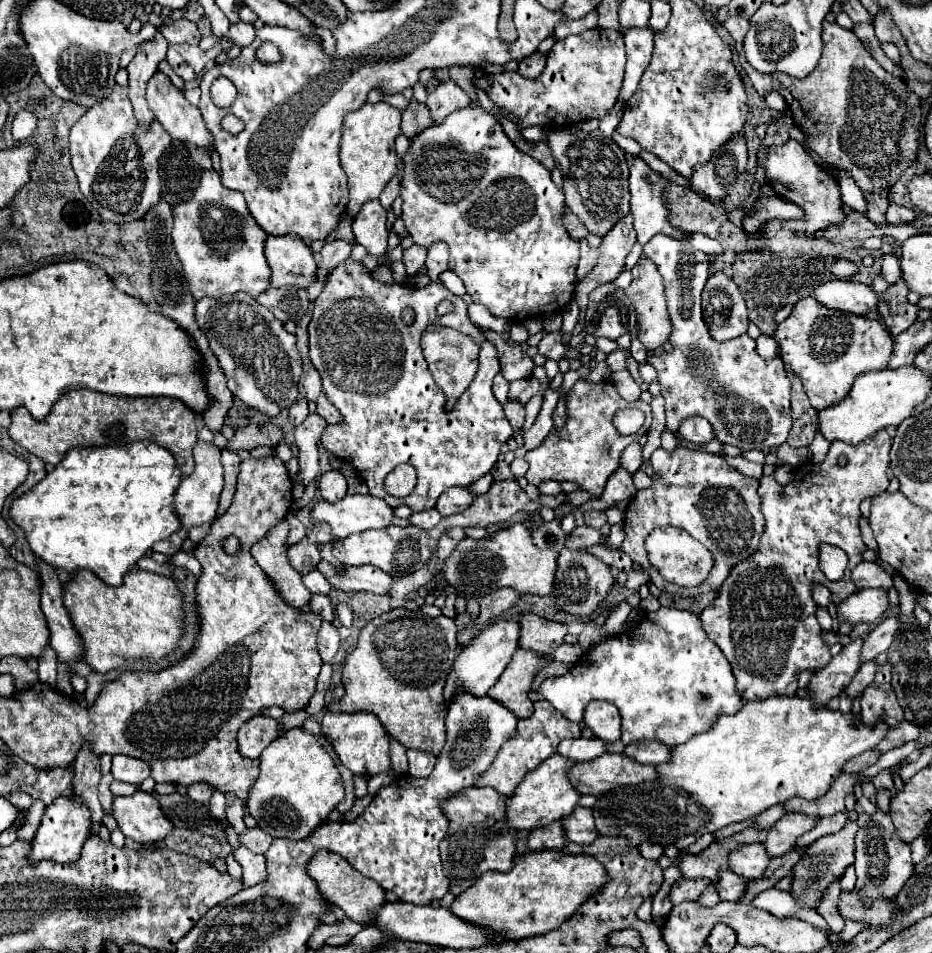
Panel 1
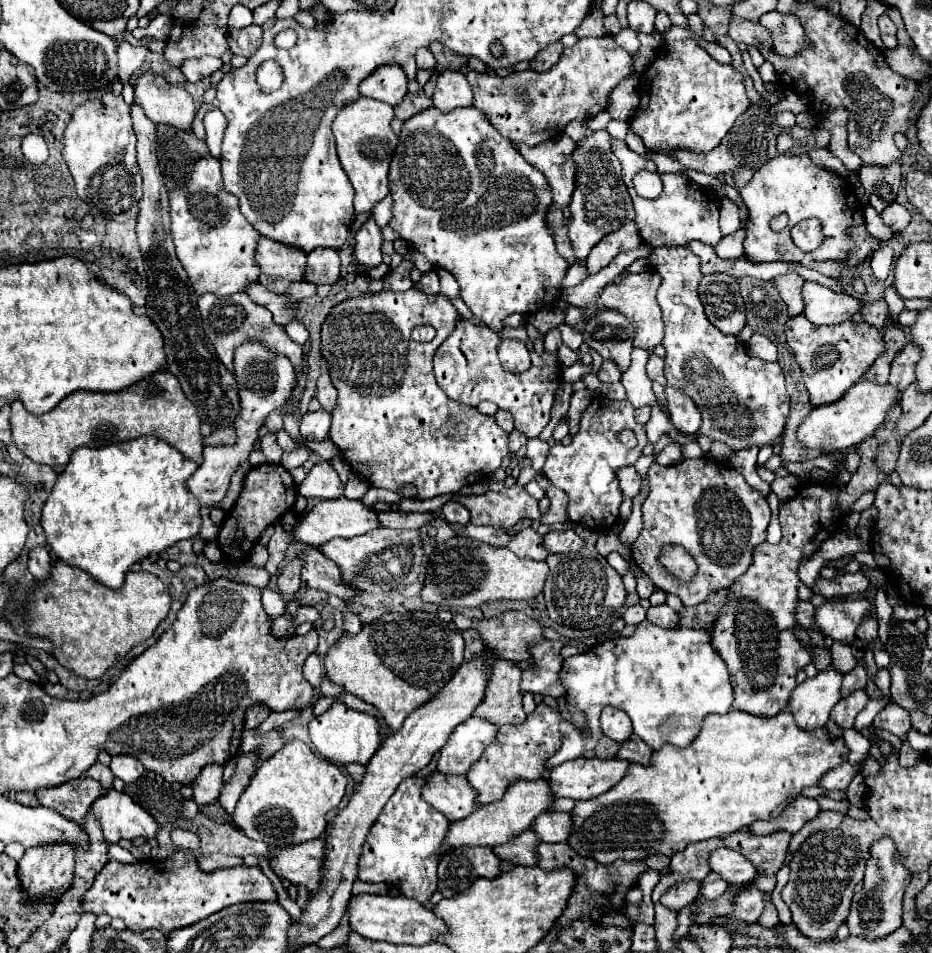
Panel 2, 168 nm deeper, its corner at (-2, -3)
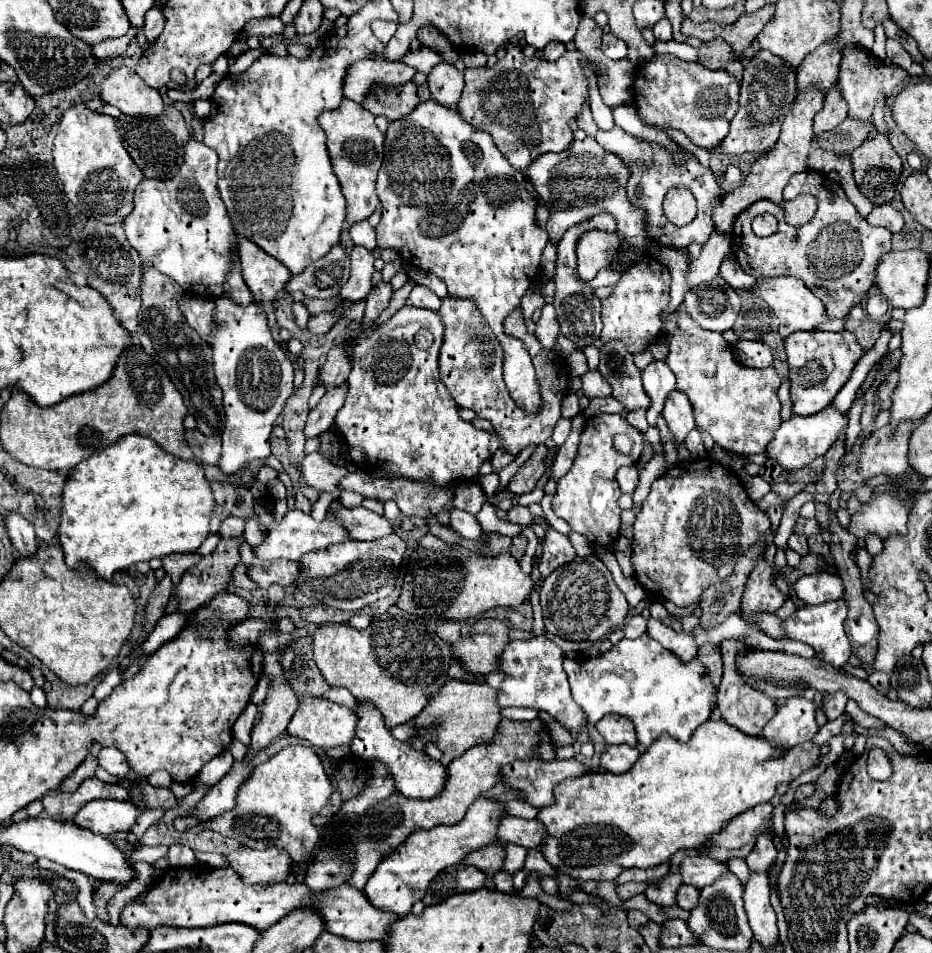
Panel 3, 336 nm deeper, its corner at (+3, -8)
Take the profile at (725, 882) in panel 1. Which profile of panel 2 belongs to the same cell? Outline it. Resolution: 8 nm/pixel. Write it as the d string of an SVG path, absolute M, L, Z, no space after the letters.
M713 871L703 879L703 883L701 883L701 895L705 897L705 899L717 899L717 897L721 897L723 893L725 893L725 889L727 889L729 885L727 885L727 881L721 877L721 875L715 875Z

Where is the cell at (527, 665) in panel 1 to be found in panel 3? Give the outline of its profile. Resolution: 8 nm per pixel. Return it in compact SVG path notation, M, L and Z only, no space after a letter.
M448 680L426 704L426 708L414 718L414 726L424 728L436 728L434 744L440 748L442 758L440 762L444 766L450 764L450 760L462 756L472 746L482 744L484 740L492 740L498 730L500 722L500 706L496 704L498 690L490 688L488 684L470 684L460 680Z

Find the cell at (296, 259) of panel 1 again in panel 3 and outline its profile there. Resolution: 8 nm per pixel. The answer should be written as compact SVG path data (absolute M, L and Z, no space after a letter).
M248 238L238 240L238 256L242 262L244 282L250 288L254 300L274 300L292 278L286 266L266 256L266 252L262 252L262 248L258 248Z

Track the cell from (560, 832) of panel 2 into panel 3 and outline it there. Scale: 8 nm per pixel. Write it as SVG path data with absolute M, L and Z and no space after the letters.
M502 816L498 824L498 842L500 844L518 844L524 848L540 850L540 844L544 838L546 838L546 830L544 830L544 824L538 820Z

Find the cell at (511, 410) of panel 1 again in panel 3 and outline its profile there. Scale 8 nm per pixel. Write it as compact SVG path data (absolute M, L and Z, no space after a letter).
M500 448L500 450L492 456L492 460L490 460L490 462L492 462L494 472L498 474L498 472L500 472L504 466L508 466L512 460L514 460L514 456L510 456L506 450L502 450L502 448Z

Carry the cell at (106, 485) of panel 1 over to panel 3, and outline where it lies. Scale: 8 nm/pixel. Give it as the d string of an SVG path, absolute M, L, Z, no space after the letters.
M124 436L106 450L80 462L64 486L62 520L58 532L66 564L70 568L90 564L102 578L110 580L116 570L128 568L136 562L148 562L168 554L190 554L198 550L210 534L210 516L214 504L214 494L204 476L202 464L164 452L148 436Z

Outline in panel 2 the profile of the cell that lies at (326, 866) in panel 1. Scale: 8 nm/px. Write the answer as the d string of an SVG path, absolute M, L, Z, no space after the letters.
M313 839L311 843L299 843L281 849L275 857L269 857L273 871L293 885L303 885L309 891L319 891L323 887L323 851L325 839Z

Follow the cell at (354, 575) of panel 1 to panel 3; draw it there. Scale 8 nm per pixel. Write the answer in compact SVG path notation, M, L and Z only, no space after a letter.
M244 543L240 546L240 556L242 564L246 568L246 574L250 580L254 580L260 588L270 588L272 584L280 586L292 586L300 574L300 568L296 562L286 562L286 560L260 560L250 544Z

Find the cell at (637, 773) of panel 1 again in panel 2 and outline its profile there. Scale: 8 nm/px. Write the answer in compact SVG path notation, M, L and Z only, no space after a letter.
M573 759L551 769L551 791L559 797L593 799L615 787L627 773L629 763L619 759Z

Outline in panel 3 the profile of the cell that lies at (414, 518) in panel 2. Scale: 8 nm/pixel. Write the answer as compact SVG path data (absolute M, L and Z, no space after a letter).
M340 506L338 512L334 512L334 520L340 524L346 524L346 530L350 532L352 540L378 540L388 534L392 534L392 526L384 516L378 516L364 506L356 508L344 508Z

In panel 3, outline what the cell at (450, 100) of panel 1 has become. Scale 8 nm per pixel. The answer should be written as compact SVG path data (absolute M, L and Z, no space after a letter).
M450 62L436 64L428 74L428 88L432 98L446 108L456 108L456 102L464 88L464 74Z

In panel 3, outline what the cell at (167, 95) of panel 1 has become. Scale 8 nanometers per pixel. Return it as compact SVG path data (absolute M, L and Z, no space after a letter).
M126 66L112 70L100 82L98 96L106 104L132 116L160 116L164 112L164 100L158 90L150 88L134 70Z

